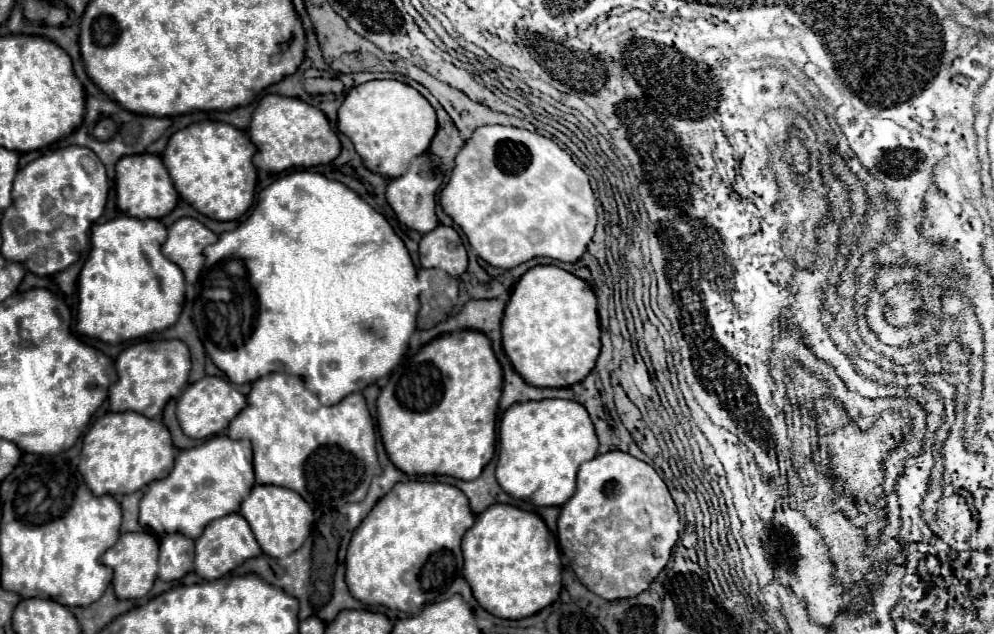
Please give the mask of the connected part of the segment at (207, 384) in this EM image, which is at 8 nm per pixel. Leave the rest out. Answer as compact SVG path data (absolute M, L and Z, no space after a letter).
M203 377L197 383L189 385L177 401L177 419L183 433L191 439L205 439L217 433L223 433L229 421L247 405L245 395L235 391L229 381L221 377Z

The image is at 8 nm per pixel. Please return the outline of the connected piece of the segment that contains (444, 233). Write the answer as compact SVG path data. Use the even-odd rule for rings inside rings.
M439 225L419 243L419 257L423 267L439 267L449 275L463 275L467 269L467 251L453 227Z

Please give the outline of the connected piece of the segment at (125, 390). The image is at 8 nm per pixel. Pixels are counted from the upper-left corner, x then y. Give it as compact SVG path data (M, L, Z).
M139 341L127 347L115 361L117 381L109 387L111 411L135 411L145 417L157 417L169 399L181 395L187 385L191 359L183 341Z

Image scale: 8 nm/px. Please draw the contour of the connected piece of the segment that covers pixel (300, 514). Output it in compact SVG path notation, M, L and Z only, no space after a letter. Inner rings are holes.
M255 485L251 495L241 503L239 513L251 525L251 531L263 553L275 559L287 557L293 551L297 551L303 545L305 537L309 537L311 533L313 509L299 493L293 493L291 489L283 489L275 485Z

